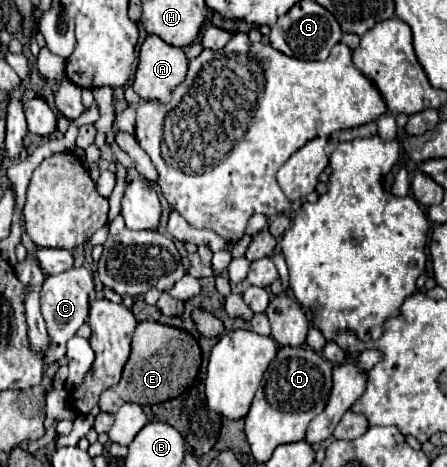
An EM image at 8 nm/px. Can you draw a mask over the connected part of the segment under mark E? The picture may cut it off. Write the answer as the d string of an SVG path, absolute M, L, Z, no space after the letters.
M141 321L133 333L131 357L123 369L123 377L115 387L109 387L99 401L103 413L115 415L127 401L139 405L155 405L181 395L197 379L201 367L201 349L197 341L175 327L161 325L155 321Z

